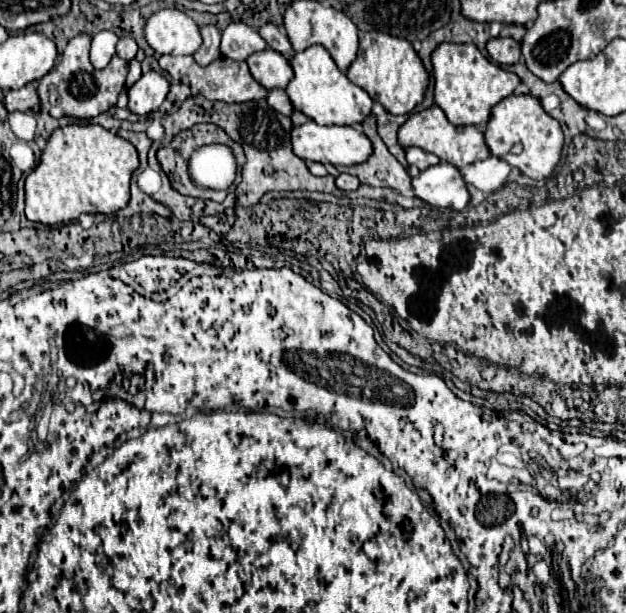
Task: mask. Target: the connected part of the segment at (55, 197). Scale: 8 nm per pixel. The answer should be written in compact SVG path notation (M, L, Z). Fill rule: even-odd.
M69 124L57 128L41 154L41 162L25 180L25 214L33 222L54 227L77 220L83 212L119 212L129 204L129 180L137 166L135 146L103 126Z

